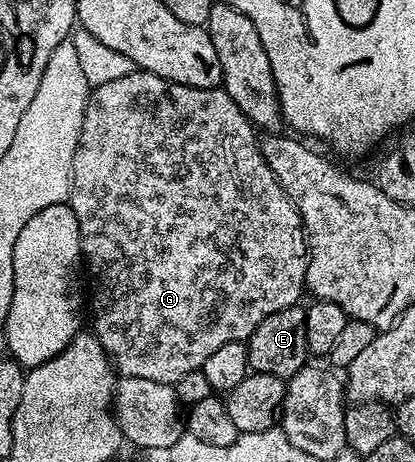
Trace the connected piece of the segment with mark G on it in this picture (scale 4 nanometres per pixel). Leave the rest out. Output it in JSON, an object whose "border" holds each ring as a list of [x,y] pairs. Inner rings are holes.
{"border":[[[134,71],[123,76],[121,79],[114,79],[109,83],[96,86],[90,92],[89,102],[83,115],[83,127],[79,135],[79,143],[75,147],[75,155],[73,156],[73,174],[69,180],[69,199],[67,203],[75,211],[75,219],[79,219],[79,235],[81,236],[83,261],[87,266],[88,276],[89,273],[93,276],[93,326],[91,326],[91,329],[105,349],[109,360],[113,362],[116,372],[121,377],[155,379],[155,383],[176,386],[177,381],[183,379],[183,375],[191,375],[191,371],[201,369],[203,363],[207,363],[208,357],[217,348],[223,347],[223,343],[248,342],[249,336],[255,331],[255,327],[259,327],[259,323],[263,323],[263,319],[267,319],[267,315],[275,315],[275,311],[283,311],[302,300],[300,297],[301,293],[304,294],[306,292],[305,276],[307,275],[307,263],[309,262],[309,245],[305,242],[305,226],[301,224],[299,211],[293,206],[291,199],[283,191],[279,179],[275,179],[271,167],[267,167],[262,146],[259,144],[259,137],[257,141],[256,135],[258,136],[255,132],[254,124],[245,117],[243,111],[236,105],[235,100],[231,99],[231,95],[225,93],[225,90],[221,87],[216,89],[187,87],[183,83],[168,81],[154,73]]]}

